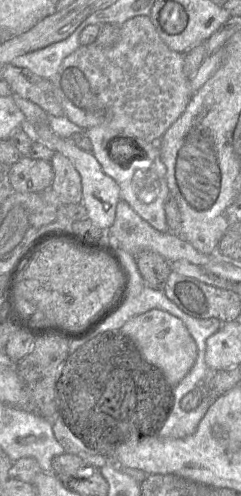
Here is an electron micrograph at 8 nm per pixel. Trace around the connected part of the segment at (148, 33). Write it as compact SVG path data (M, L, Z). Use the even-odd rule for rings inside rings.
M135 16L121 25L121 37L117 44L111 48L101 48L96 44L81 46L72 54L67 56L61 63L59 70L54 77L53 84L56 87L58 96L64 111L64 115L74 124L82 128L94 126L107 127L120 131L129 138L140 138L148 142L157 142L161 139L168 128L184 112L191 97L190 79L184 73L184 54L169 49L161 40L149 16Z

